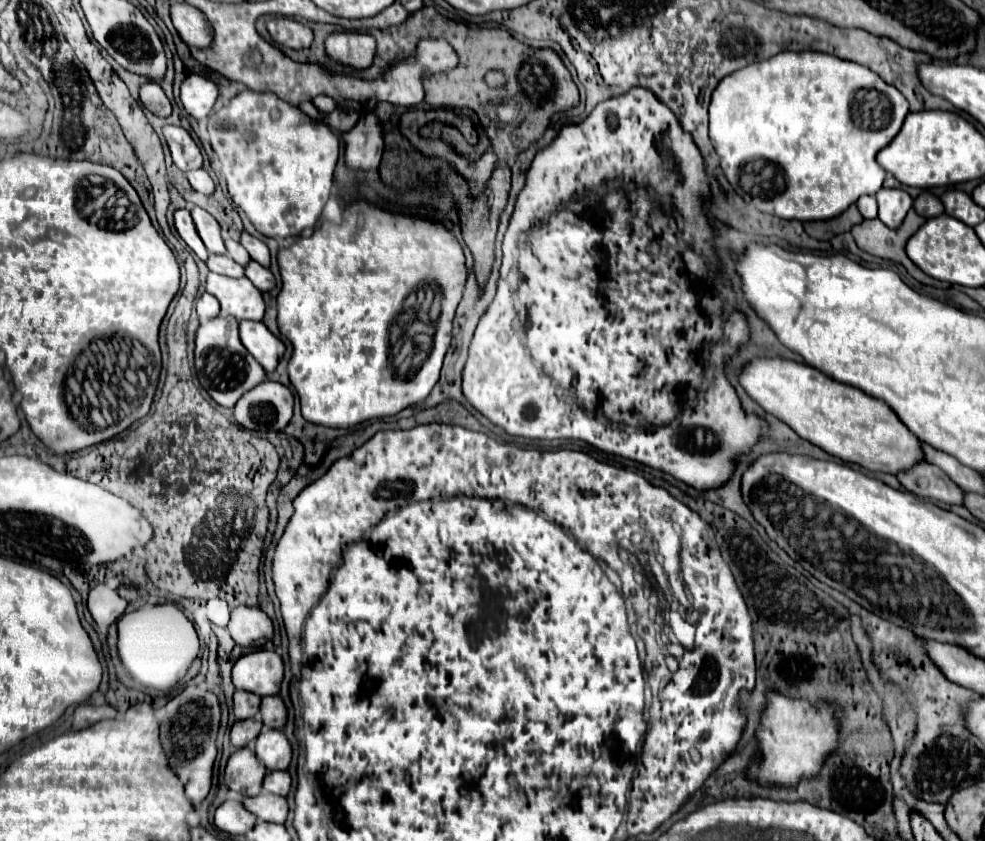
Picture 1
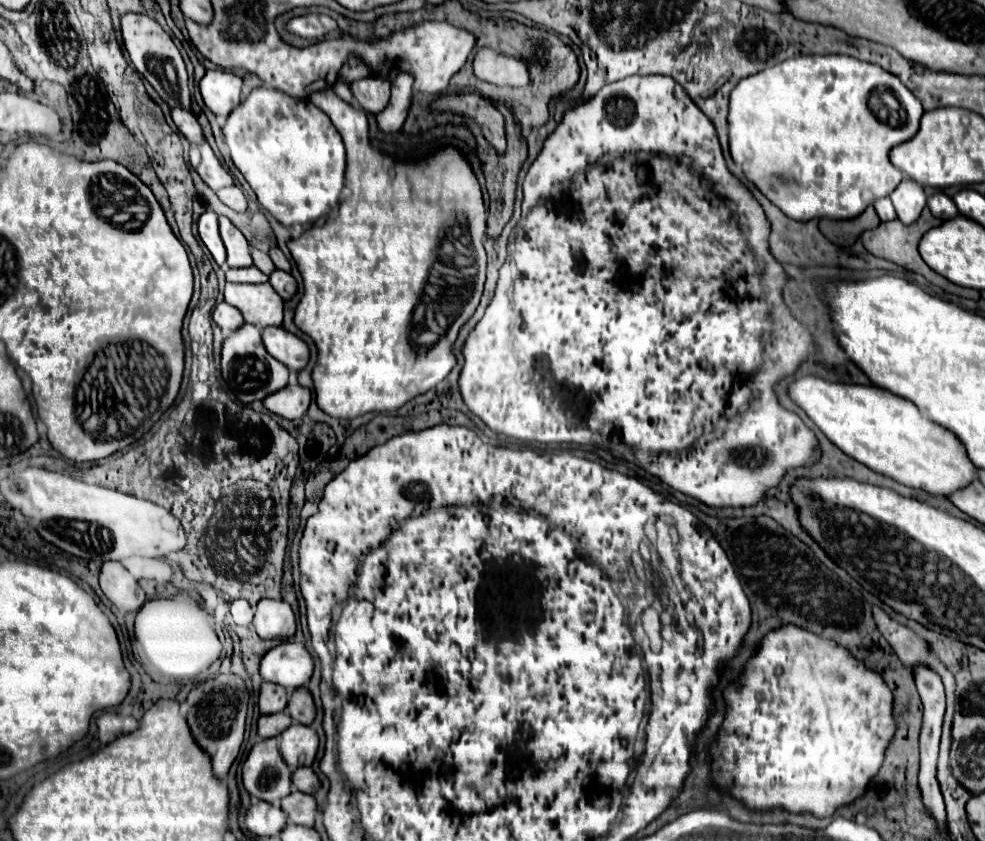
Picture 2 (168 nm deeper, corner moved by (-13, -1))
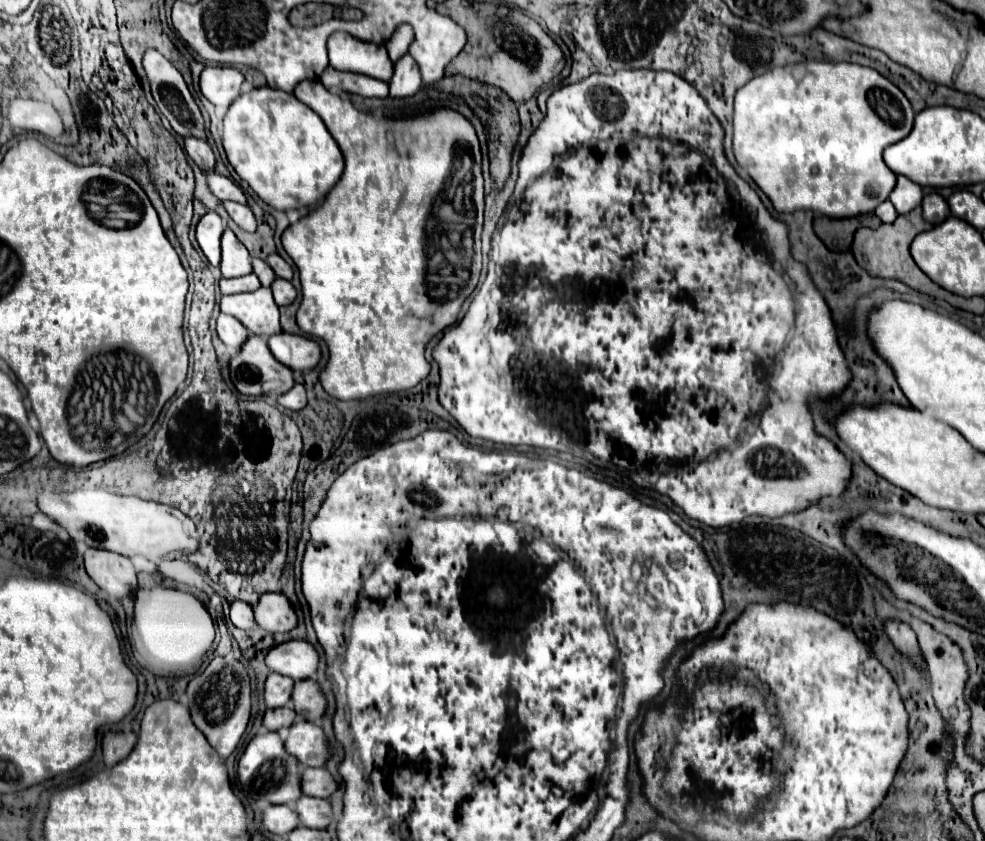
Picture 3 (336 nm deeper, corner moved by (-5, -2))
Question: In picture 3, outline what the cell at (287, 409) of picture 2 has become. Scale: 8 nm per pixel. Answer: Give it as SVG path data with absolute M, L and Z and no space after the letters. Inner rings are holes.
M296 384L292 390L278 398L278 404L288 410L302 410L306 406L306 390L302 384Z

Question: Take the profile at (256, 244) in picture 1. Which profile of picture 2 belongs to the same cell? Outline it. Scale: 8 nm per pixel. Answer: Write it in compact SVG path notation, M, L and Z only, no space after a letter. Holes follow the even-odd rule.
M272 245L270 247L270 259L272 259L272 263L276 265L276 269L282 269L282 271L290 271L290 263L288 263L288 259L284 257L284 253L276 247L276 245Z

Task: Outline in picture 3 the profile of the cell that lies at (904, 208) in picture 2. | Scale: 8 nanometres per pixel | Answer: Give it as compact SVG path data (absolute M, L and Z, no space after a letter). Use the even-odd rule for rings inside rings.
M898 176L896 188L890 194L890 202L896 206L898 214L908 214L922 202L922 188L906 176Z

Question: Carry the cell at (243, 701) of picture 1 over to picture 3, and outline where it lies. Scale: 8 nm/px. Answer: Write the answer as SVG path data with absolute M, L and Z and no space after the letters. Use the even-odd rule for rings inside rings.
M272 672L266 680L266 690L264 690L264 698L266 698L266 706L268 708L280 708L280 706L288 706L290 704L290 694L294 688L294 680L290 680L288 676L276 674Z

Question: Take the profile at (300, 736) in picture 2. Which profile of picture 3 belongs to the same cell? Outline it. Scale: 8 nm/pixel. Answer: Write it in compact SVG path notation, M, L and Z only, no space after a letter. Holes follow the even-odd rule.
M296 720L296 724L292 724L288 730L286 748L304 766L324 768L330 760L330 746L322 728L308 720Z

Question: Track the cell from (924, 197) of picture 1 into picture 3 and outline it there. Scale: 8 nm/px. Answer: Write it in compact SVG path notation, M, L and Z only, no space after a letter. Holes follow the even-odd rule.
M936 192L924 196L922 210L924 210L924 220L928 220L934 226L940 224L940 222L944 222L950 216L950 210L948 210L946 200L940 194L936 194Z

